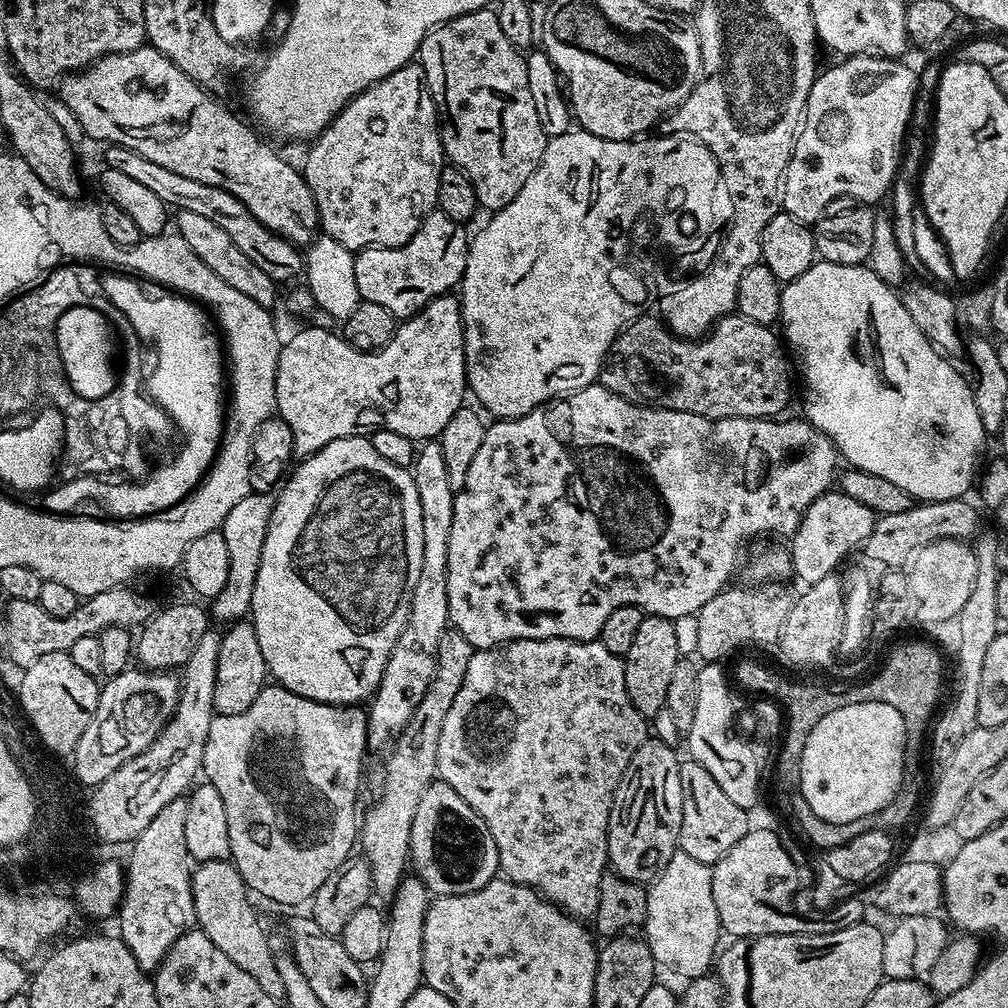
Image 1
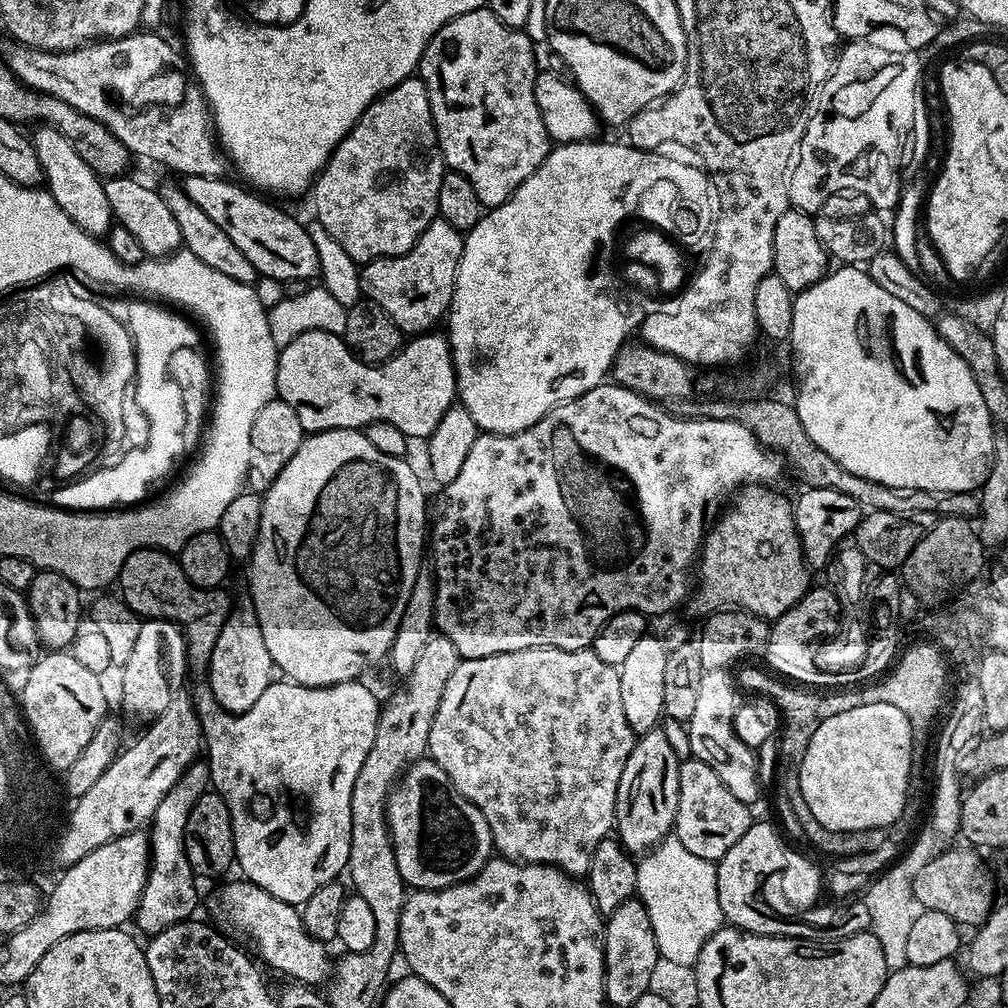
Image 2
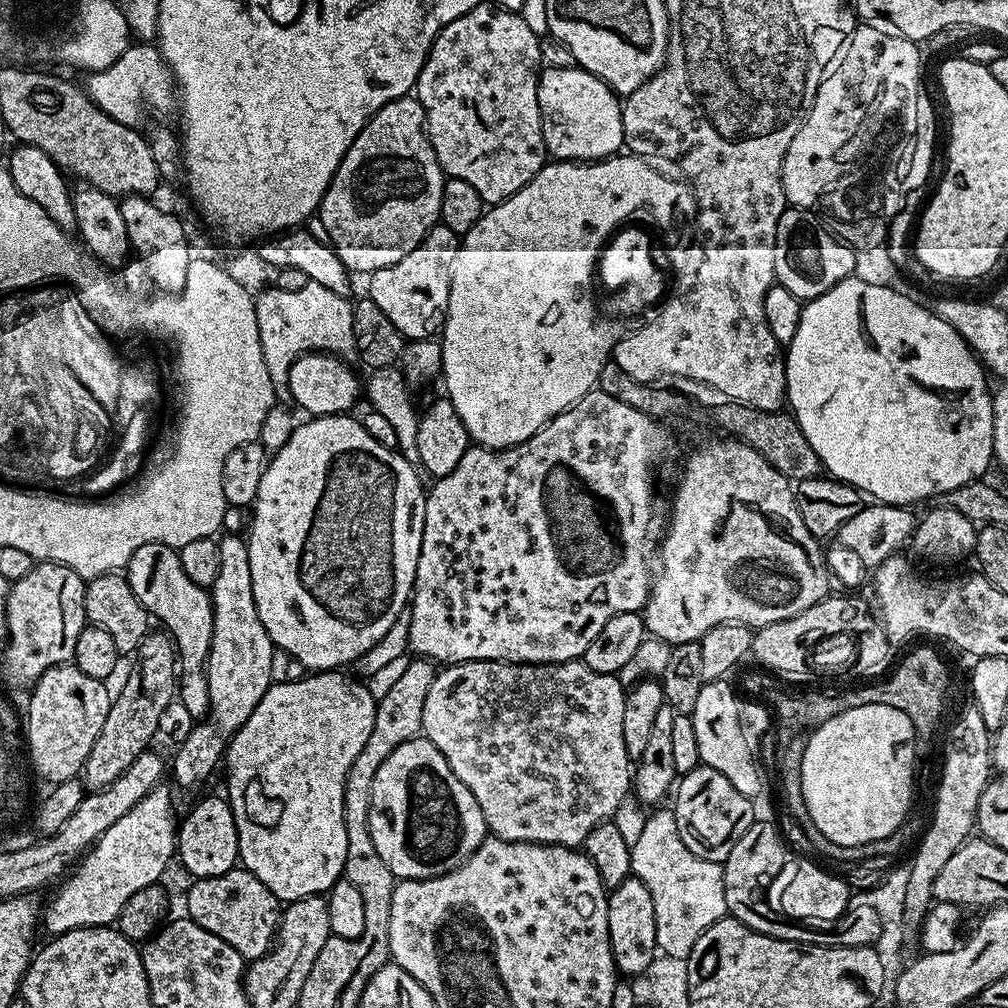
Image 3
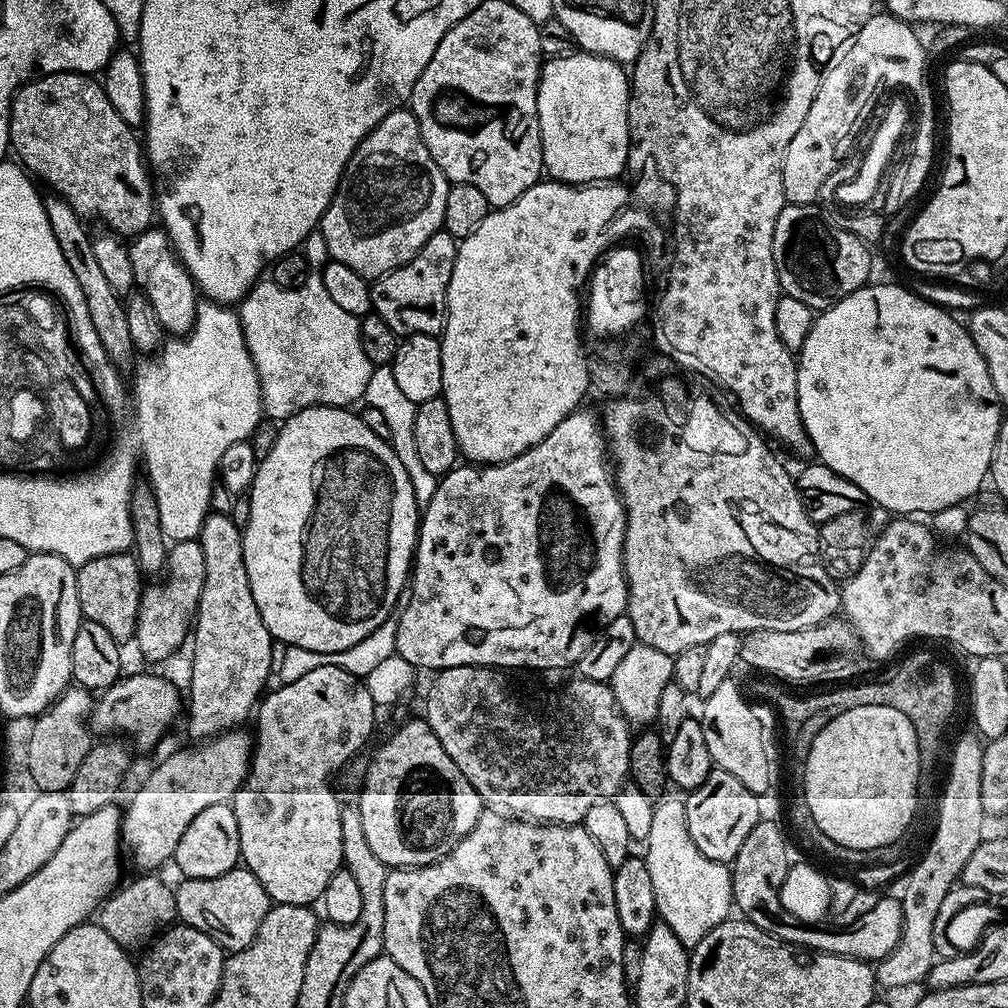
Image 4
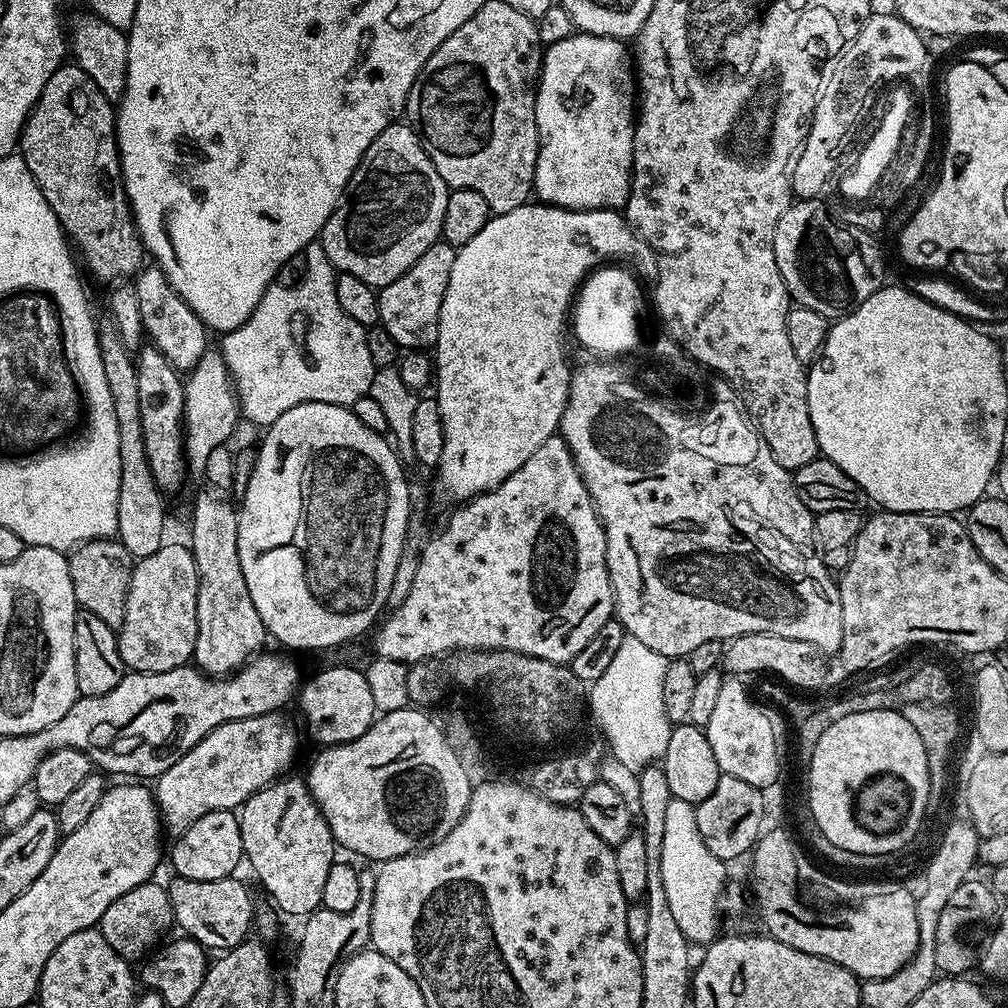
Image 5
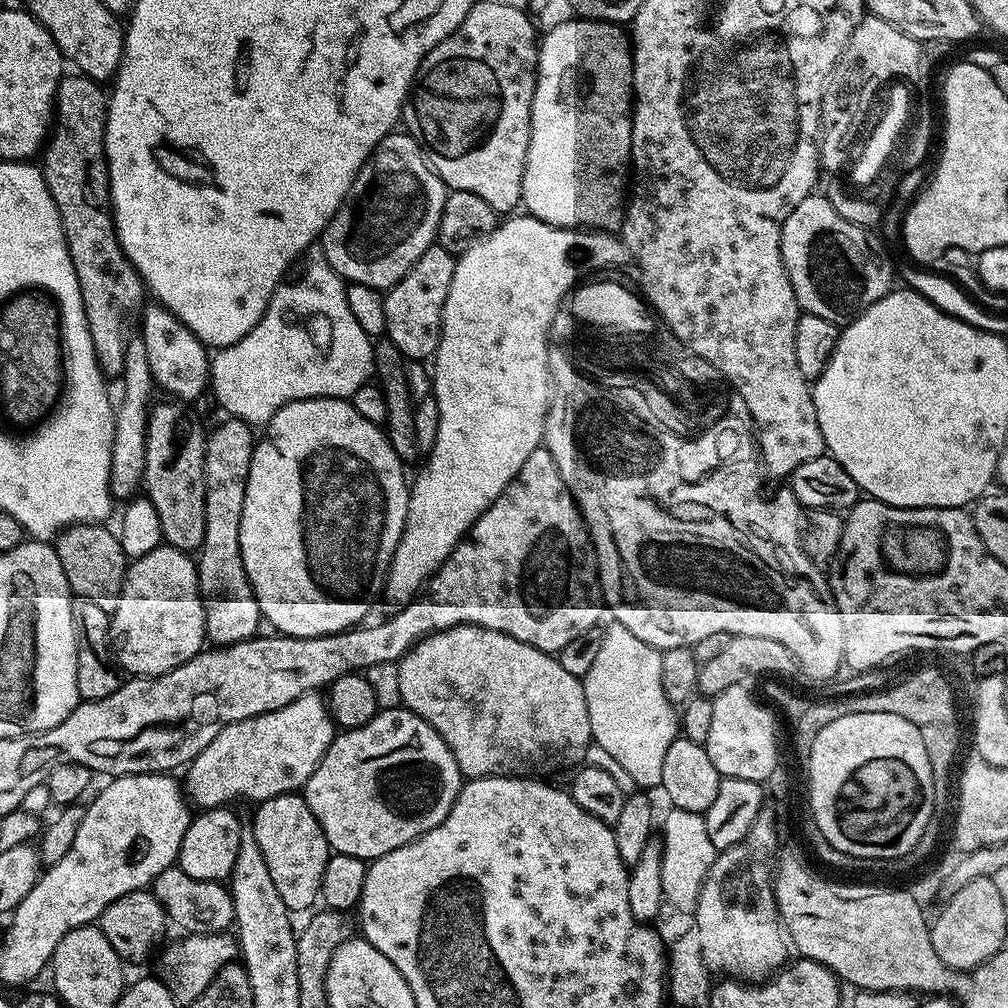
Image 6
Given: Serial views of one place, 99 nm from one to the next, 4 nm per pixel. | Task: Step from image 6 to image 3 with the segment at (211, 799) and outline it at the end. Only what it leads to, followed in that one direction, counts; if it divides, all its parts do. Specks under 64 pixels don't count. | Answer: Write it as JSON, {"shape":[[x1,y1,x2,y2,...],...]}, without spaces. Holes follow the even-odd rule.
{"shape":[[157,786,150,790,150,794,146,794,146,798,142,798,142,802,138,802,138,806,134,806,130,810,126,810,126,814,122,814,122,818,118,818,118,822,114,822,114,826,110,826,110,830,106,830,101,836,96,840,96,843,88,849,86,855,75,865,72,877,61,886,56,892,56,897,49,902,48,905,43,905,42,908,42,928,48,931,47,935,49,937,60,936,63,932,69,932,75,928,102,928,105,926,112,926,117,923,119,915,122,914,122,908,126,905,126,902,130,901,130,898,134,896,140,890,145,890,146,886,151,884,161,883,164,871,168,868,168,863,174,860,174,857,178,852,178,815,176,816,176,808,172,805,172,796,170,793,164,789,164,786]]}

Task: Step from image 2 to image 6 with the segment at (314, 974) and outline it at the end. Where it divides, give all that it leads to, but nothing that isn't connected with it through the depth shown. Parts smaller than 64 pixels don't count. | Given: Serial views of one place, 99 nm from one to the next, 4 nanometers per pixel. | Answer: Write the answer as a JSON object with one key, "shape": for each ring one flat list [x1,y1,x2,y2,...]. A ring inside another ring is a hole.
{"shape":[[173,866,162,870,162,874,152,880,150,891,164,908,167,919,173,925,176,923,178,927,185,928,185,933,193,936,215,936,227,933,233,927,236,915,232,894,221,881,190,878,190,874]]}

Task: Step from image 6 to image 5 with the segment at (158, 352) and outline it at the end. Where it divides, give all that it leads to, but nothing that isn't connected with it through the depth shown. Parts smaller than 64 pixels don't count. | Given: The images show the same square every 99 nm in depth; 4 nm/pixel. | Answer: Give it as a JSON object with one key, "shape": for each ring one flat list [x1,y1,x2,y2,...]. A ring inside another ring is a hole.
{"shape":[[148,266,141,269,135,277,136,293,138,294,138,310,141,311,145,335,156,348,166,354,166,362,174,366,181,374,191,373,198,362,208,351,207,328,198,318,185,300,169,284,160,268]]}

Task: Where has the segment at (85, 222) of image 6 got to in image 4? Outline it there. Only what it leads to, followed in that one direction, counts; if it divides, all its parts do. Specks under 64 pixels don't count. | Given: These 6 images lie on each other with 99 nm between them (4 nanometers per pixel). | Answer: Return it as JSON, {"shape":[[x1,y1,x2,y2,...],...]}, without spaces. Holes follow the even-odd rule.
{"shape":[[55,72,49,76,37,76,22,84,12,97,8,121,10,148,20,155,19,163,37,181,45,180,55,195,70,202,81,218,93,216,104,223,107,231,121,238,135,238,153,227,157,215,154,180,142,151,141,137,130,125,122,122,118,110,110,106,110,98,106,98,99,79,82,72]]}

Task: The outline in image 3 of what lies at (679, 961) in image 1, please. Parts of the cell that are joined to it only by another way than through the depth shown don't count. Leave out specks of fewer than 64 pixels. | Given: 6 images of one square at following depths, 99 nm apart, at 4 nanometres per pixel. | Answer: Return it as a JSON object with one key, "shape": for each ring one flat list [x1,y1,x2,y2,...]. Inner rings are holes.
{"shape":[[660,806,656,812,647,817,642,838,632,845,632,875,639,878,650,890,650,898,654,898,654,918,656,919,656,947,663,954,672,958,687,960,690,950,694,950,694,942,714,922,725,919,728,907,724,897,724,869,714,862,706,862,706,858,698,858,698,854,690,854,686,850,686,842,682,842,682,834,678,834,676,813,671,807]]}

